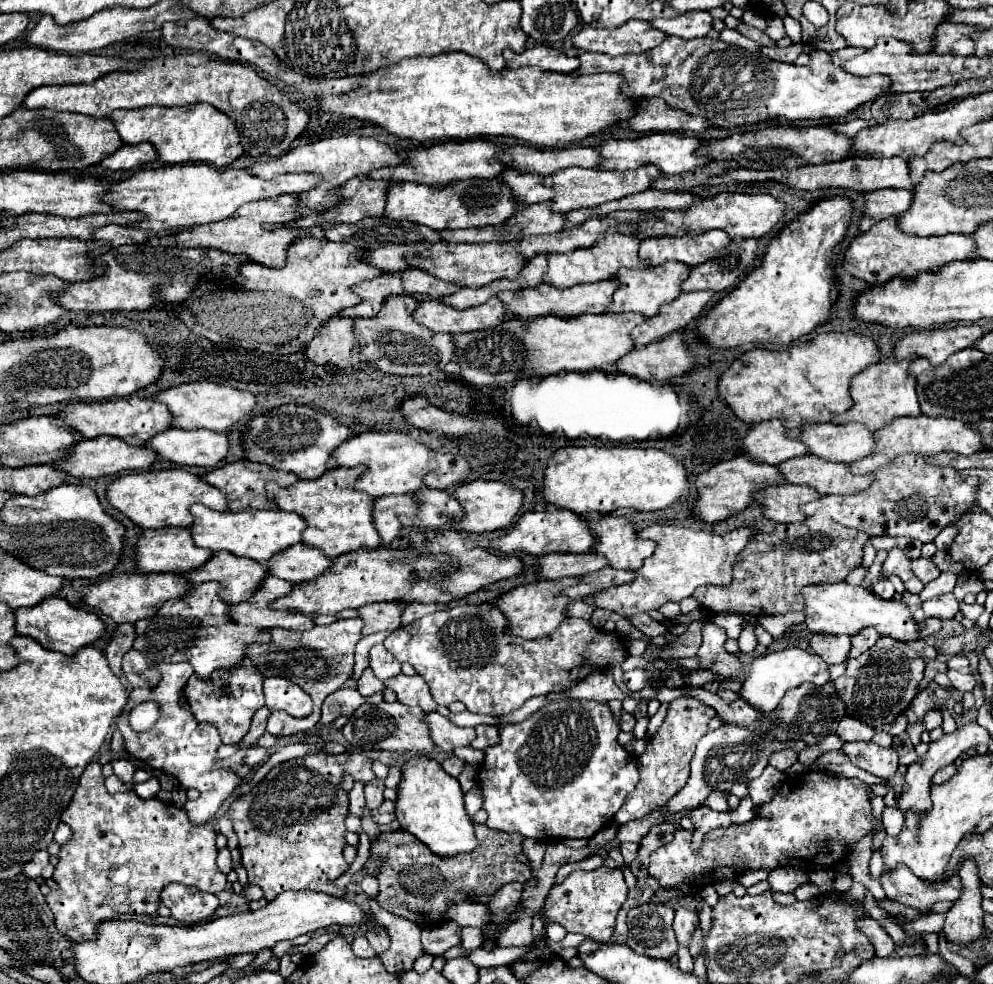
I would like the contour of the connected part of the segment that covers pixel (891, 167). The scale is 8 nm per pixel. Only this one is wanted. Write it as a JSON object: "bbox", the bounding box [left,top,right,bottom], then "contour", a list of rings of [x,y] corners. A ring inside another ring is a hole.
{"bbox":[727,156,913,190],"contour":[[[895,156],[895,158],[885,158],[885,160],[877,160],[877,158],[845,158],[841,162],[831,162],[831,164],[819,164],[819,166],[803,166],[803,168],[795,168],[795,170],[747,170],[747,168],[735,168],[727,172],[733,180],[737,182],[765,182],[765,180],[773,180],[773,182],[781,182],[787,184],[791,188],[797,190],[817,190],[817,188],[845,188],[845,190],[879,190],[879,188],[905,188],[905,190],[913,190],[913,182],[909,178],[909,166],[903,158]]]}

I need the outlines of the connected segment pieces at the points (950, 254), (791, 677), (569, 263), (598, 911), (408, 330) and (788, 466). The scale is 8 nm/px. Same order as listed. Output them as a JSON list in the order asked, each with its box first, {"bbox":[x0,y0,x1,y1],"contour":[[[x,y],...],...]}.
[{"bbox":[843,218,975,284],"contour":[[[885,218],[877,222],[871,230],[855,236],[845,252],[843,268],[855,278],[865,280],[867,284],[881,284],[891,280],[893,276],[915,278],[921,272],[935,272],[941,266],[955,260],[971,260],[975,258],[973,238],[967,234],[945,234],[945,236],[907,236],[899,232],[895,218]]]},{"bbox":[739,648,829,712],"contour":[[[785,648],[785,650],[781,650],[781,652],[773,652],[773,654],[759,656],[759,658],[755,658],[755,660],[751,662],[749,674],[747,674],[745,682],[743,682],[743,688],[741,688],[739,696],[741,696],[745,702],[749,702],[755,710],[759,710],[759,712],[773,712],[773,710],[779,706],[783,694],[785,694],[789,688],[797,688],[797,686],[803,684],[803,682],[813,682],[813,684],[817,684],[817,686],[825,684],[825,682],[819,680],[819,676],[827,676],[827,674],[829,674],[829,666],[827,666],[825,672],[817,672],[815,668],[817,668],[819,664],[827,666],[821,656],[817,656],[817,654],[813,654],[813,652],[807,652],[807,650],[801,650],[801,648]]]},{"bbox":[545,232,645,290],"contour":[[[613,232],[613,234],[605,234],[605,238],[597,242],[597,246],[589,246],[589,250],[573,250],[569,254],[549,254],[545,284],[561,290],[561,288],[569,288],[575,284],[611,280],[619,268],[637,268],[637,266],[645,268],[645,262],[641,262],[637,254],[639,244],[641,240],[637,236],[623,236],[619,232]]]},{"bbox":[541,866,627,942],"contour":[[[601,866],[593,872],[575,870],[561,884],[555,884],[545,900],[541,912],[543,926],[549,922],[561,924],[567,932],[581,932],[585,937],[599,942],[607,942],[615,928],[615,916],[627,898],[627,886],[621,870]]]},{"bbox":[353,294,453,376],"contour":[[[405,294],[385,298],[379,314],[373,318],[353,318],[353,330],[357,334],[361,354],[365,360],[373,362],[379,370],[399,376],[429,376],[443,368],[453,356],[453,338],[449,334],[437,334],[413,320],[413,310],[417,308],[415,298]]]},{"bbox":[777,456,873,494],"contour":[[[799,456],[777,466],[781,476],[789,484],[803,484],[815,488],[819,494],[857,494],[873,482],[869,474],[855,476],[849,472],[849,464],[829,462],[817,456]]]}]

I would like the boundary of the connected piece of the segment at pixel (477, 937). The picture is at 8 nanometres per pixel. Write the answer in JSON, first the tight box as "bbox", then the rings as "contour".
{"bbox":[461,926,483,950],"contour":[[[467,926],[467,928],[463,928],[461,930],[463,934],[463,944],[465,944],[465,950],[475,950],[475,948],[479,948],[481,944],[483,944],[483,930],[481,928],[471,928],[471,926]]]}

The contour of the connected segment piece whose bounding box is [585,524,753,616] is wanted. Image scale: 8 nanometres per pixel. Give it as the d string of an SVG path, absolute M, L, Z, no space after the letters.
M653 524L639 530L637 534L639 538L653 540L657 544L657 550L653 552L653 556L649 556L643 562L643 566L635 570L635 578L631 582L587 596L585 598L587 604L611 610L619 616L635 616L641 612L657 610L667 602L681 602L689 598L695 592L695 588L705 584L727 586L733 578L733 566L739 558L739 552L747 546L749 538L753 536L753 528L737 528L721 536L709 530Z

